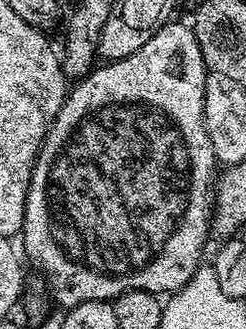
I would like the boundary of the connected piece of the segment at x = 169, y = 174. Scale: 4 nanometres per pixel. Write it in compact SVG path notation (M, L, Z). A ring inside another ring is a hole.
M170 20L164 26L152 31L145 43L125 58L106 61L98 65L88 76L76 83L77 86L65 95L65 102L59 108L55 120L41 146L39 156L33 165L31 180L25 201L25 219L21 225L20 241L25 241L23 254L45 273L45 282L53 298L62 308L83 304L84 301L105 301L120 298L126 292L144 292L168 296L181 290L191 276L202 265L201 253L205 241L211 238L215 187L219 177L219 163L215 148L211 148L211 136L205 127L205 79L207 71L203 52L199 52L199 40L192 25Z

